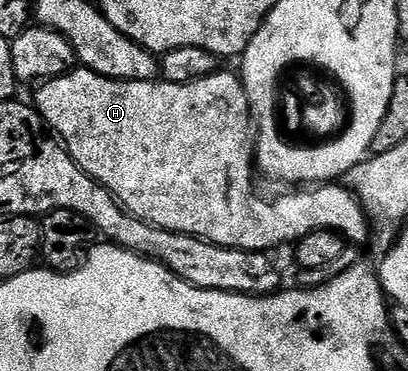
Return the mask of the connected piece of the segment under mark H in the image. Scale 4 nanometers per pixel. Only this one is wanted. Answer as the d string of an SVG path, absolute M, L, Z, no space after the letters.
M77 68L61 78L50 78L39 87L36 94L35 109L40 111L47 129L53 135L59 136L66 143L68 155L75 160L83 170L92 177L100 186L107 188L116 197L116 201L134 215L138 220L154 224L158 228L166 228L170 232L189 234L195 238L202 238L205 242L213 242L216 246L225 246L231 250L258 250L261 252L272 252L275 246L283 242L295 244L301 238L305 238L315 230L335 230L343 234L349 243L367 243L370 238L370 223L368 216L360 207L360 201L356 195L343 184L320 184L315 188L300 188L297 194L284 194L273 202L267 202L264 198L256 195L256 182L252 179L254 174L254 119L252 109L248 106L248 94L244 90L243 81L232 74L217 72L206 76L202 80L194 80L186 84L170 84L163 80L151 82L115 82L101 74L95 74L92 70Z

